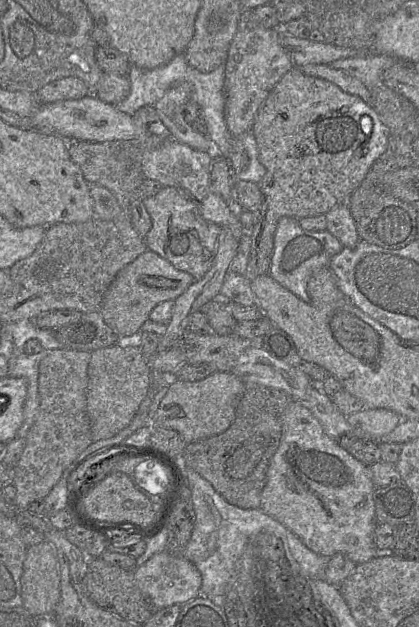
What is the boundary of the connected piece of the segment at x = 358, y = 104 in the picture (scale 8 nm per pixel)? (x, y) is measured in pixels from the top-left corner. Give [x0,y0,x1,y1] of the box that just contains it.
[244,66,390,280]

